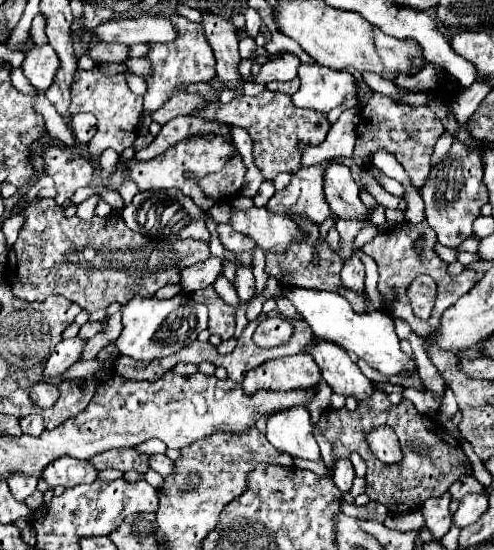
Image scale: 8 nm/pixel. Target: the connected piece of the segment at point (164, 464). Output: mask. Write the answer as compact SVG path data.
M151 455L149 457L149 467L155 469L163 477L167 477L167 475L173 473L173 461L167 455Z

